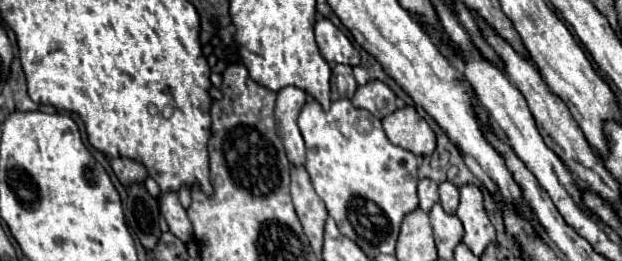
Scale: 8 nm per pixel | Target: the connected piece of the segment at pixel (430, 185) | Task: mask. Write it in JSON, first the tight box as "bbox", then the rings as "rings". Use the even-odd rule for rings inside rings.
{"bbox":[419,180,439,212],"rings":[[[419,180],[419,208],[423,212],[429,212],[435,202],[439,202],[439,192],[437,192],[437,182],[433,180]]]}

